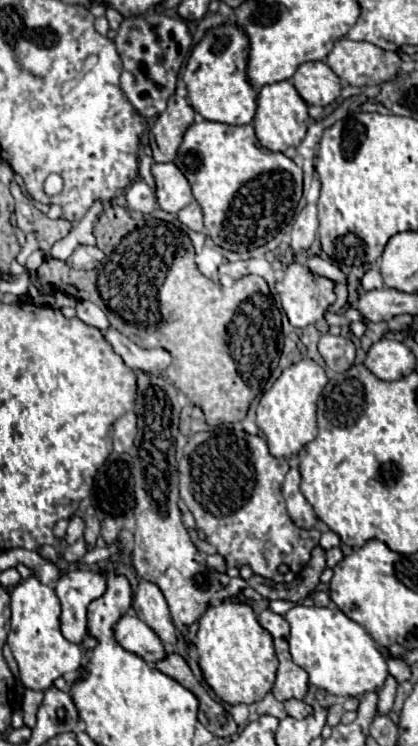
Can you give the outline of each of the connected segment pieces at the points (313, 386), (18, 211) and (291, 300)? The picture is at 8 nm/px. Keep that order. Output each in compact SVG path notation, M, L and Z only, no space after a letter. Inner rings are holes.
M299 360L285 368L273 386L261 396L257 406L257 426L267 436L267 444L273 456L293 456L317 436L315 408L327 380L329 378L325 368L315 364L315 360Z
M13 182L11 184L11 194L15 198L15 216L17 216L17 226L23 230L23 232L35 232L39 236L39 250L43 254L49 254L51 246L65 238L71 230L71 222L63 220L63 218L57 218L57 220L51 220L47 214L39 212L31 198L27 198L21 188Z
M289 264L285 270L285 280L277 282L277 292L281 296L283 310L293 326L309 326L319 322L327 306L335 302L333 280L313 274L303 264Z

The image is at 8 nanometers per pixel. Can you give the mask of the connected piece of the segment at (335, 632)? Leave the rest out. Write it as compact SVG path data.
M293 606L285 620L291 624L291 656L297 666L309 674L309 682L335 696L355 696L367 692L379 692L385 684L387 658L379 652L375 640L363 626L349 620L339 608L317 608L317 606Z

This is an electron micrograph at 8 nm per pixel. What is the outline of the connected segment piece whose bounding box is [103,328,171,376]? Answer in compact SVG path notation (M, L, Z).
M107 328L103 332L103 336L107 338L107 342L115 348L115 352L123 358L123 362L133 368L135 372L147 372L147 374L155 374L161 376L163 370L171 364L171 354L167 350L143 350L137 344L133 344L129 338L125 338L121 332L117 332L115 328Z

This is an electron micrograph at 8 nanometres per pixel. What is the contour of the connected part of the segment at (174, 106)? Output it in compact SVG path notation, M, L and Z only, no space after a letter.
M173 94L167 102L167 110L159 114L155 126L151 128L151 146L155 162L171 162L179 150L185 130L193 124L195 110L187 98Z

